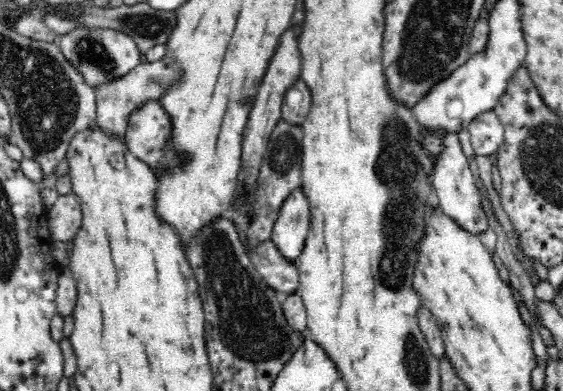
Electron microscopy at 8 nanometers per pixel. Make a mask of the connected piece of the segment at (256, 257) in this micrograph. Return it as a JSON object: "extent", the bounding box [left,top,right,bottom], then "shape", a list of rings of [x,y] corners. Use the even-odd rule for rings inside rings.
{"extent":[249,239,300,295],"shape":[[[272,239],[256,248],[249,257],[267,287],[285,295],[297,292],[300,283],[297,264],[283,257]]]}

